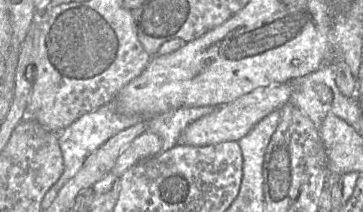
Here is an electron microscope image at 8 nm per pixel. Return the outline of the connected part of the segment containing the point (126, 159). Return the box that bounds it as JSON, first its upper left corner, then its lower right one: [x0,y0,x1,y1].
[111,131,161,179]

